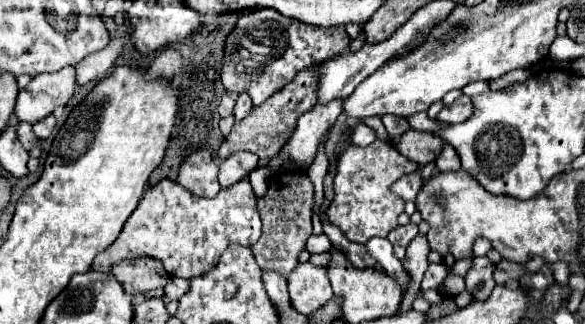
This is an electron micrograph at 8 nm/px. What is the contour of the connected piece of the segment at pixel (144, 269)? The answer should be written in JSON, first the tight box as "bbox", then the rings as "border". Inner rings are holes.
{"bbox":[111,259,169,295],"border":[[[139,259],[135,263],[121,261],[121,263],[113,265],[111,273],[121,281],[125,291],[131,295],[139,295],[139,293],[145,293],[155,287],[165,287],[165,283],[169,279],[169,277],[165,277],[163,265],[153,259]]]}

